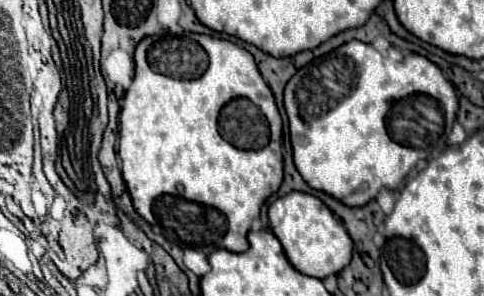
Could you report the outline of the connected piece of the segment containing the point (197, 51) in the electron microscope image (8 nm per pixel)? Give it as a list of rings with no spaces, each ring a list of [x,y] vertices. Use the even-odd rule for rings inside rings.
[[[184,33],[184,35],[152,35],[142,39],[138,43],[136,53],[136,75],[126,91],[122,111],[120,111],[120,143],[118,143],[118,157],[120,157],[120,167],[122,167],[122,177],[126,181],[126,187],[132,195],[136,211],[154,227],[154,231],[162,233],[170,243],[186,249],[202,249],[204,253],[212,253],[212,249],[230,249],[234,253],[242,253],[248,249],[248,231],[254,221],[254,217],[260,215],[260,207],[264,201],[274,193],[274,187],[278,191],[282,183],[282,117],[278,113],[274,95],[268,87],[268,83],[262,79],[252,53],[246,49],[234,45],[232,41],[226,39],[216,39],[210,35],[200,35],[200,33]],[[146,211],[152,211],[152,217],[146,217]]]

